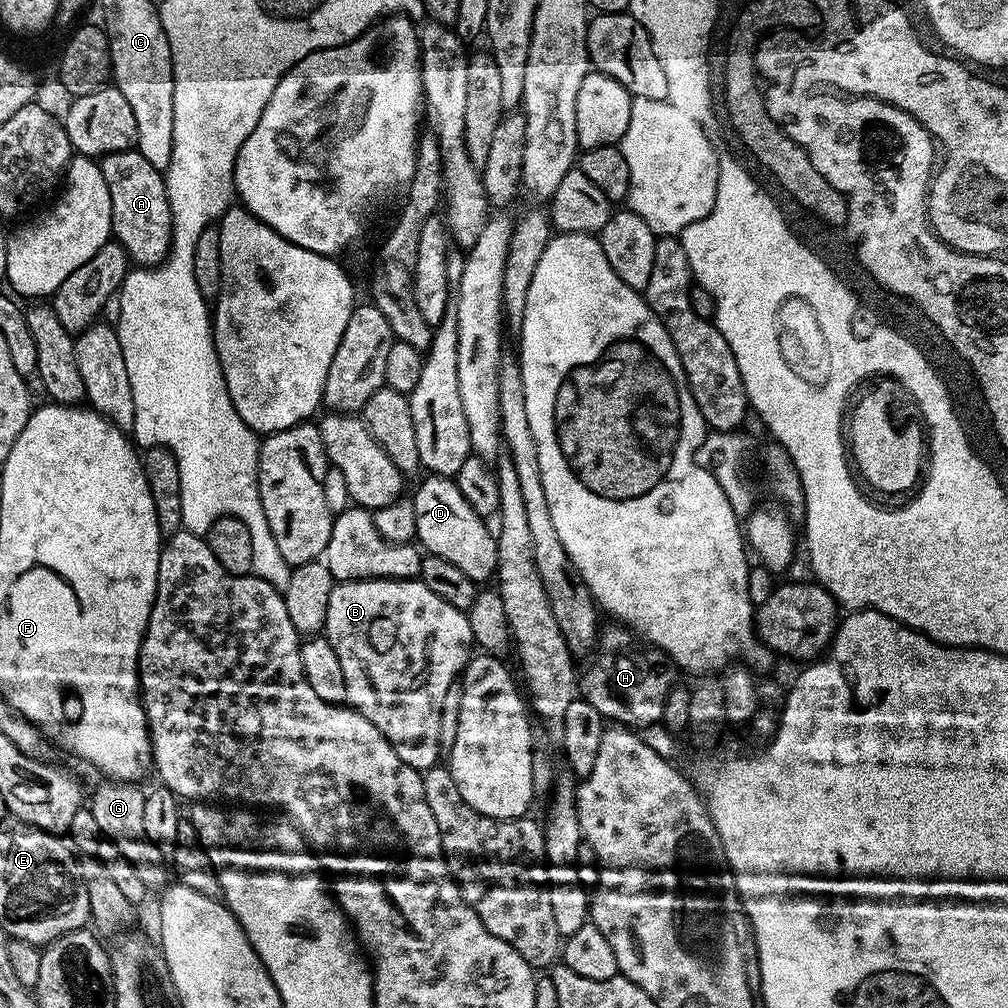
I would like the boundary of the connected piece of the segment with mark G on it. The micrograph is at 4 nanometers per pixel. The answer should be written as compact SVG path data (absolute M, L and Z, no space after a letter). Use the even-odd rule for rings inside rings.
M105 779L103 783L93 790L92 801L90 801L92 813L100 827L101 837L118 846L118 850L138 870L138 878L142 878L142 882L146 882L150 890L163 889L170 880L169 869L165 864L166 852L146 834L145 789L140 789L139 783L123 780ZM163 860L166 869L164 869Z

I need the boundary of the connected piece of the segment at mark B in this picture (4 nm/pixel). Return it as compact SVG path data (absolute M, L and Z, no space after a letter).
M419 578L414 580L341 580L333 583L332 586L330 606L326 606L323 635L328 637L330 646L334 646L334 654L338 654L338 662L342 662L342 674L346 674L347 703L356 711L361 712L392 743L392 748L398 754L400 763L415 768L421 774L430 768L437 767L436 759L440 760L442 756L439 750L442 702L446 702L446 690L450 690L450 686L457 683L464 667L474 655L474 641L467 611L455 608L450 602L438 598L438 594L434 594L434 590L430 590L430 586L423 584Z

